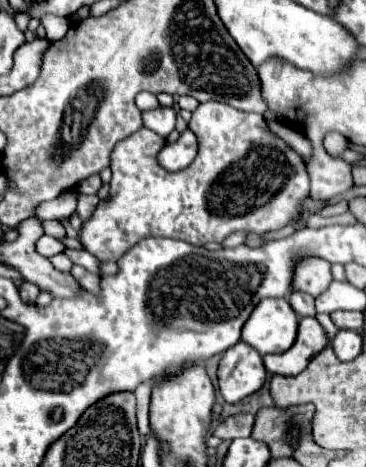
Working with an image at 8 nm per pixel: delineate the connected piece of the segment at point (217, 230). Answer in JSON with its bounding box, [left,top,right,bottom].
[78,101,310,263]

